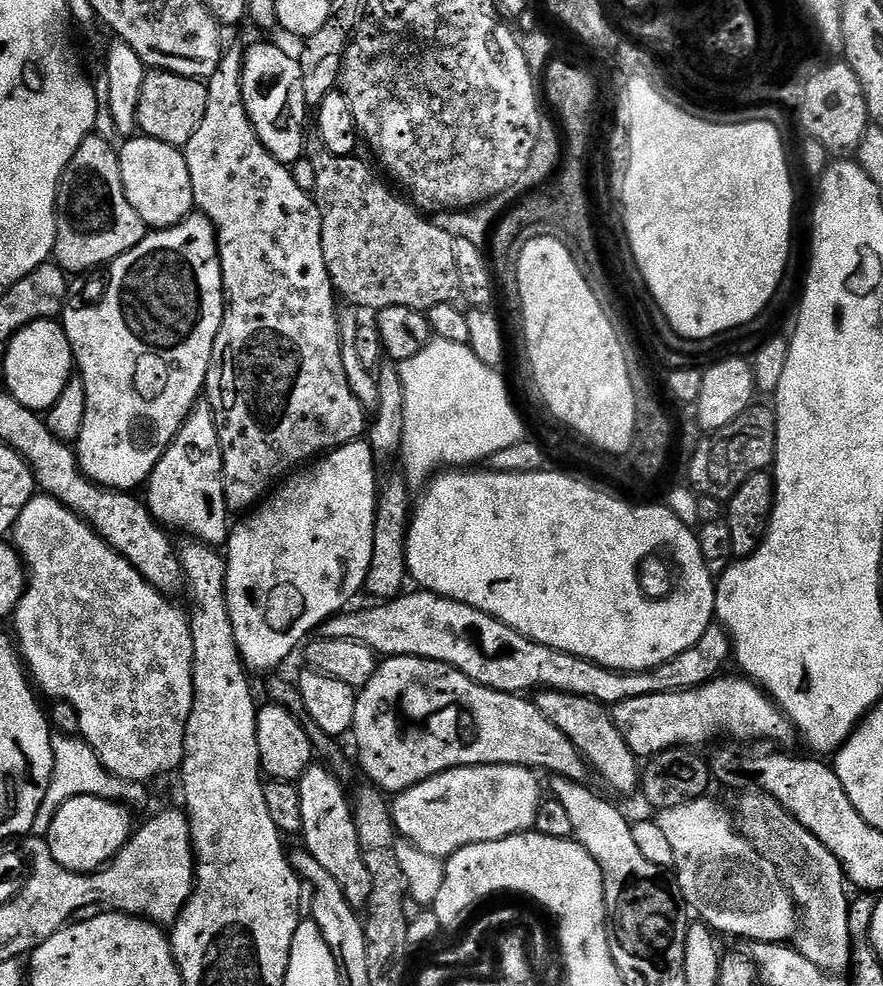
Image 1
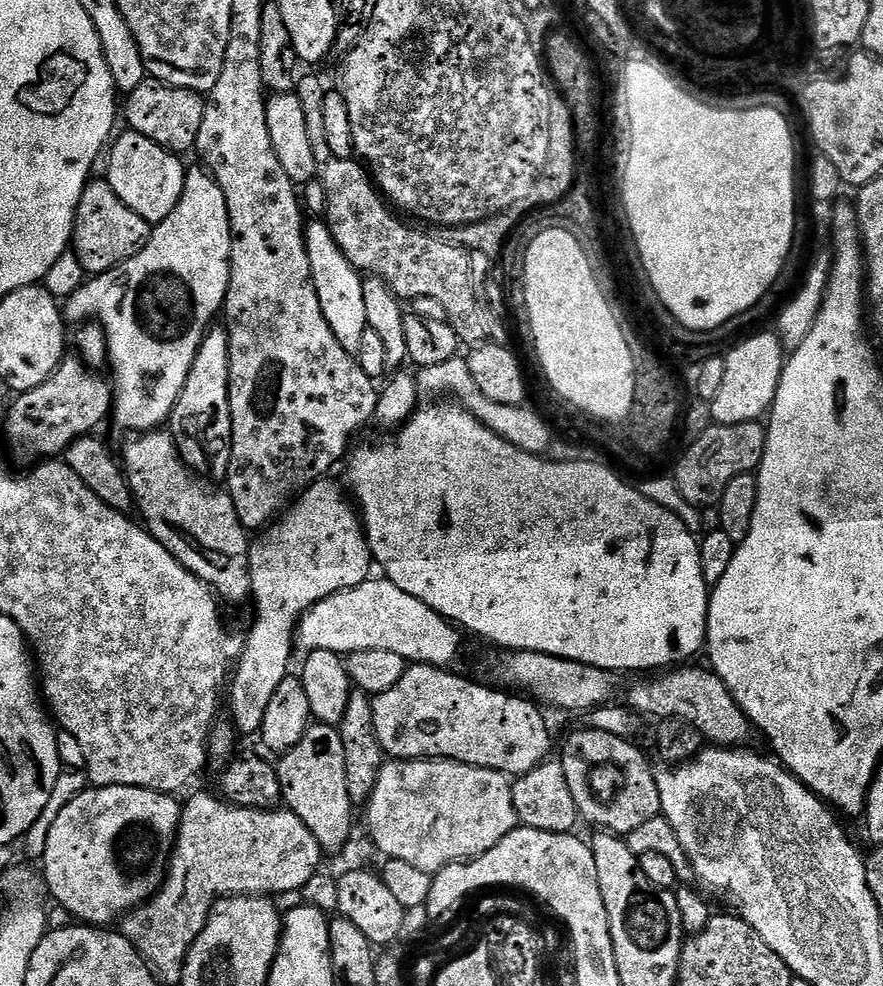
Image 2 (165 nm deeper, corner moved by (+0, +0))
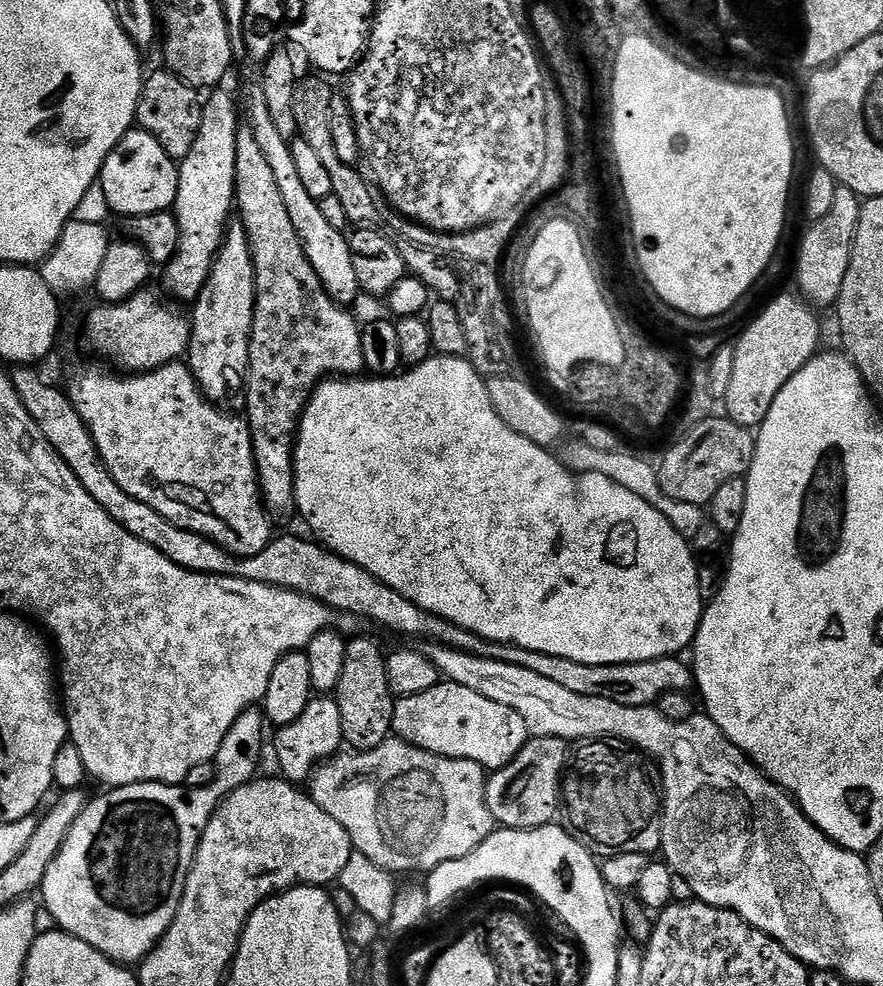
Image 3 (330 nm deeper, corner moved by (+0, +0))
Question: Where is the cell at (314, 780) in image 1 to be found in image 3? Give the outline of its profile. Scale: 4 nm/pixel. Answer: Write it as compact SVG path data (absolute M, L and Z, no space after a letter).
M328 694L317 695L302 710L302 714L290 726L279 729L276 735L276 760L280 763L279 775L289 784L303 785L317 767L337 755L344 744L342 714L338 714L335 699Z

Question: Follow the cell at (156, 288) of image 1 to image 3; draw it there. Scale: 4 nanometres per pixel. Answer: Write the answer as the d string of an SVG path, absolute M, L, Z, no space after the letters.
M216 90L212 96L203 101L202 126L198 126L198 138L194 138L194 146L190 154L179 161L180 181L178 182L178 198L174 205L174 215L178 222L180 231L180 245L176 255L163 265L164 288L176 300L188 300L195 302L200 296L202 286L210 274L212 264L216 261L218 250L224 241L225 231L230 223L230 217L234 212L234 201L236 198L236 131L240 127L236 100L228 92Z

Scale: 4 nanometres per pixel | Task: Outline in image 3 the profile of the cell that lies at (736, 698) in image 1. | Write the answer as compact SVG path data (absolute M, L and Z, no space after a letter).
M532 736L523 750L506 766L495 769L486 780L486 806L500 828L542 828L557 818L556 807L562 804L562 777L570 760L569 741L553 736Z

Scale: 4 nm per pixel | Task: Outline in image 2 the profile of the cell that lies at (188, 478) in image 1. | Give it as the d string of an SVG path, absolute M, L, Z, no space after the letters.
M213 326L204 336L202 346L198 346L198 354L194 358L194 366L190 366L190 374L186 378L186 386L178 394L178 402L172 411L170 435L180 457L193 470L204 470L208 464L208 452L204 448L212 448L215 444L227 445L232 439L232 419L230 418L230 342L227 331L223 327Z

